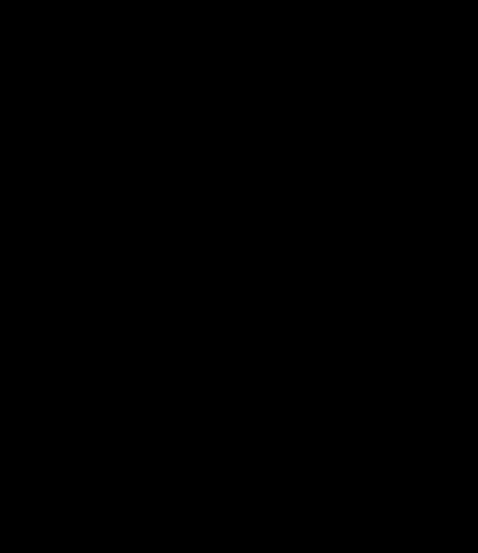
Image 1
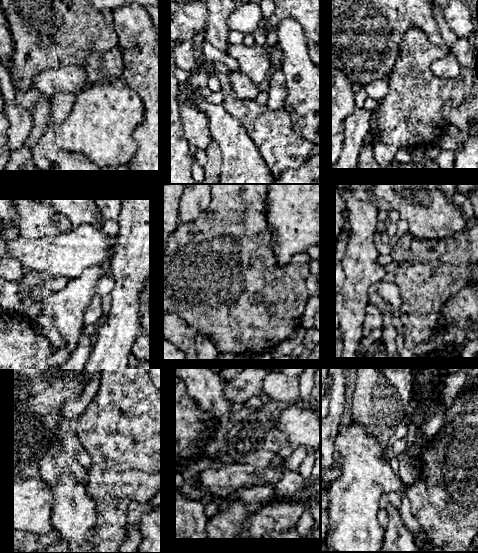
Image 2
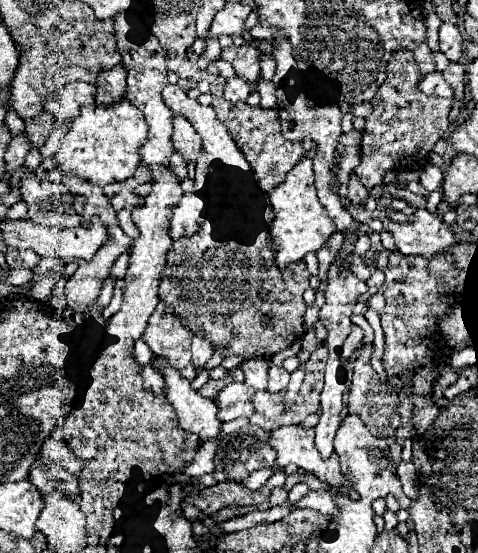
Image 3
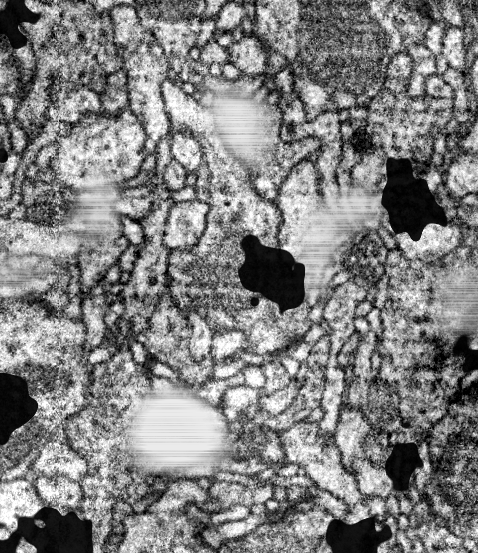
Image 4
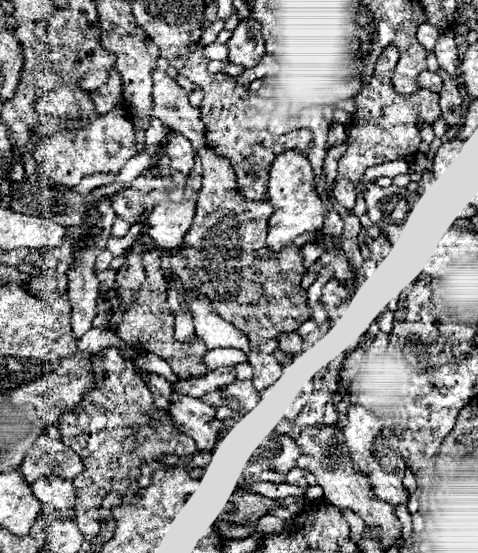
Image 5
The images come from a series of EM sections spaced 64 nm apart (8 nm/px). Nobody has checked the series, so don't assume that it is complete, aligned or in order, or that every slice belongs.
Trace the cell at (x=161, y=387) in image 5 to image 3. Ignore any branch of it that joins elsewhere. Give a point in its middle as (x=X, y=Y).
(x=155, y=382)

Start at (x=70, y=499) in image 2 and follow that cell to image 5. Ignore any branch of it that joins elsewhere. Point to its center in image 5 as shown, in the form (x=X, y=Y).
(x=64, y=540)

